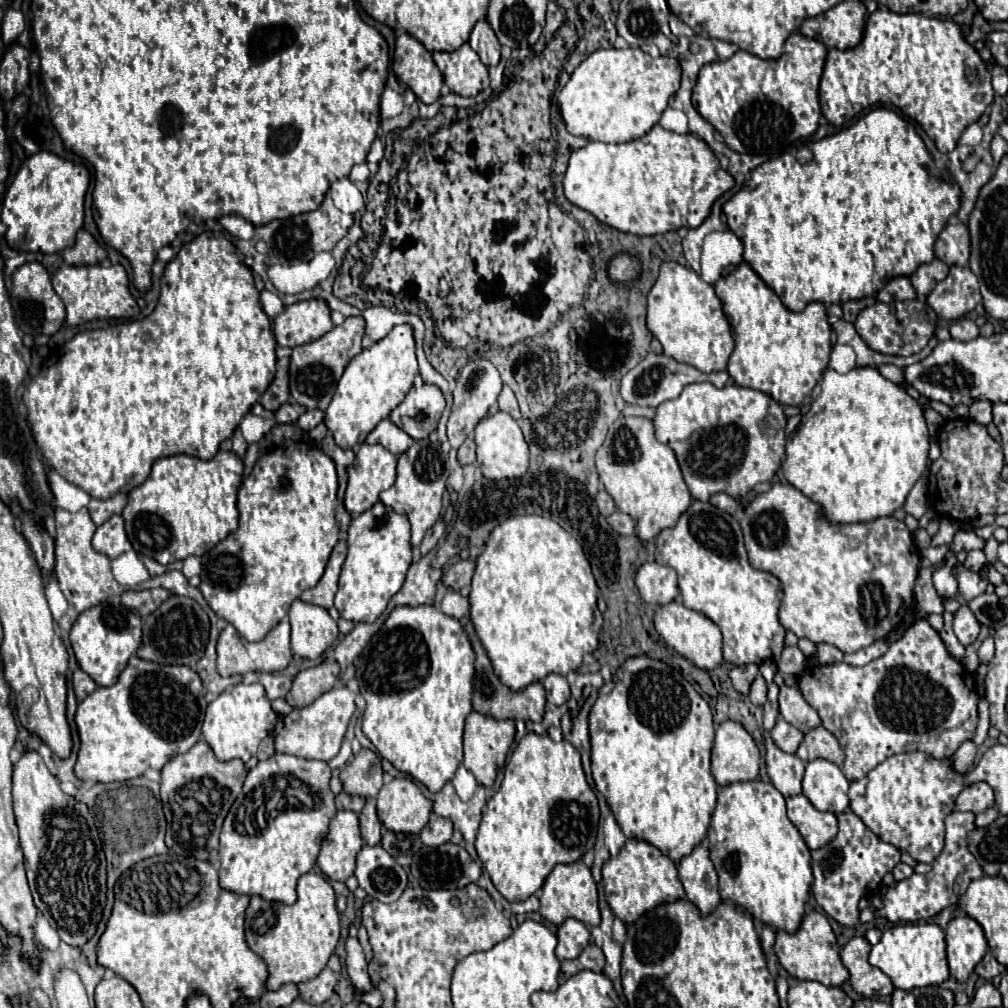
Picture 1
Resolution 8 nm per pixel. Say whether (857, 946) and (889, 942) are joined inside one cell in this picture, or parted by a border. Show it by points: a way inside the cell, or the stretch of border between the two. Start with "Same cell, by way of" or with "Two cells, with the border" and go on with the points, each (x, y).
Two cells, with the border (872, 945), (868, 955), (870, 965), (881, 969), (892, 980), (895, 988)

